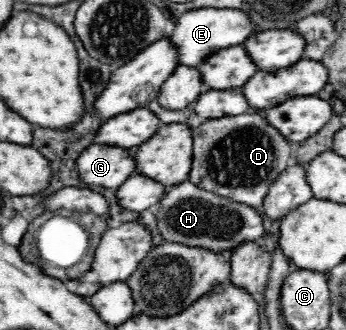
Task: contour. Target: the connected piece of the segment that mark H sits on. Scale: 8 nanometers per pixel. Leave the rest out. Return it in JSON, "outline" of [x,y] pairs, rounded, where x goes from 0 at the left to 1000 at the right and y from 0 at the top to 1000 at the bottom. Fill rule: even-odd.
{"outline":[[[546,548],[491,567],[442,633],[439,706],[462,709],[462,736],[517,736],[662,770],[717,733],[749,733],[763,706],[757,658],[731,627],[575,573]]]}

